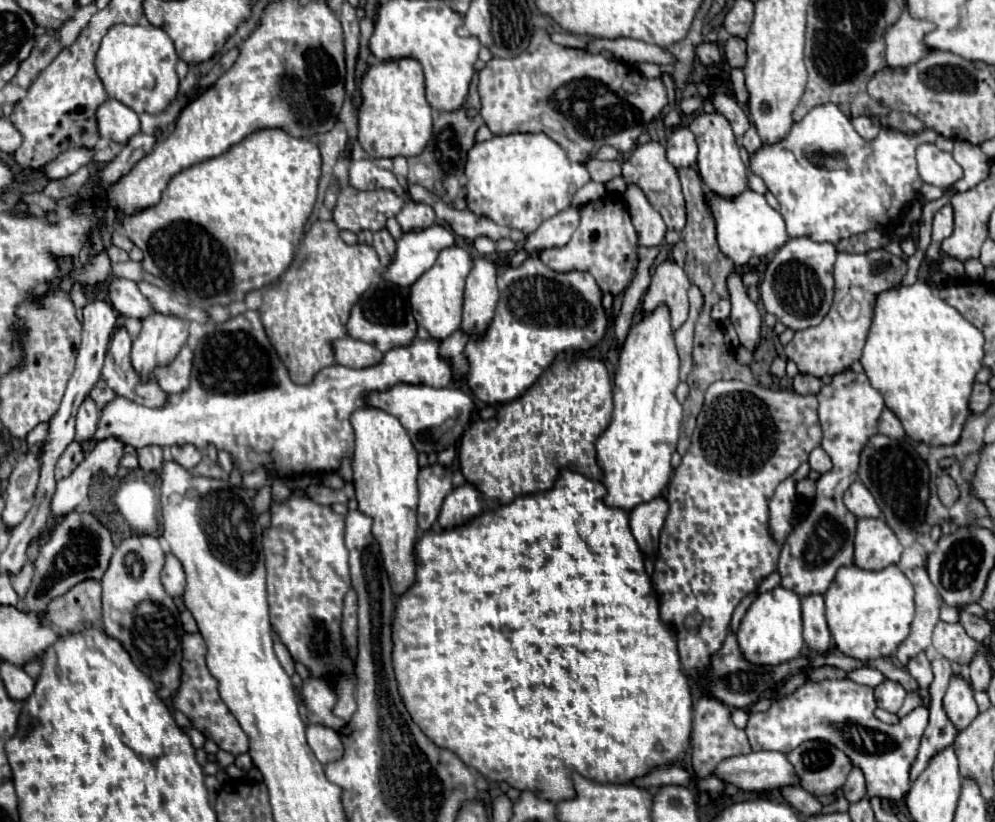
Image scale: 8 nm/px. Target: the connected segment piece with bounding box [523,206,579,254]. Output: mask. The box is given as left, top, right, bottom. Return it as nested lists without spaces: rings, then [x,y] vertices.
[[[569,206],[551,220],[545,220],[533,234],[525,240],[525,252],[539,254],[547,248],[563,248],[573,234],[573,224],[579,224],[579,206]]]

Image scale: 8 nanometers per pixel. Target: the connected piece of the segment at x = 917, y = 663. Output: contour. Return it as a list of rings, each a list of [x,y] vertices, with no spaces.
[[[925,652],[911,658],[907,664],[907,670],[919,682],[919,688],[929,688],[929,684],[933,680],[933,670],[931,670],[931,662],[927,660]]]

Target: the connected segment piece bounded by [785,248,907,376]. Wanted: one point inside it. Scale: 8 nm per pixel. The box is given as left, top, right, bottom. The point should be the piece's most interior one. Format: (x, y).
(830, 348)

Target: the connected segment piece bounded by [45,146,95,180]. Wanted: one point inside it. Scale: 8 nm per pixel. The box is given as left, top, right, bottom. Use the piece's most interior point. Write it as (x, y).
(69, 162)

